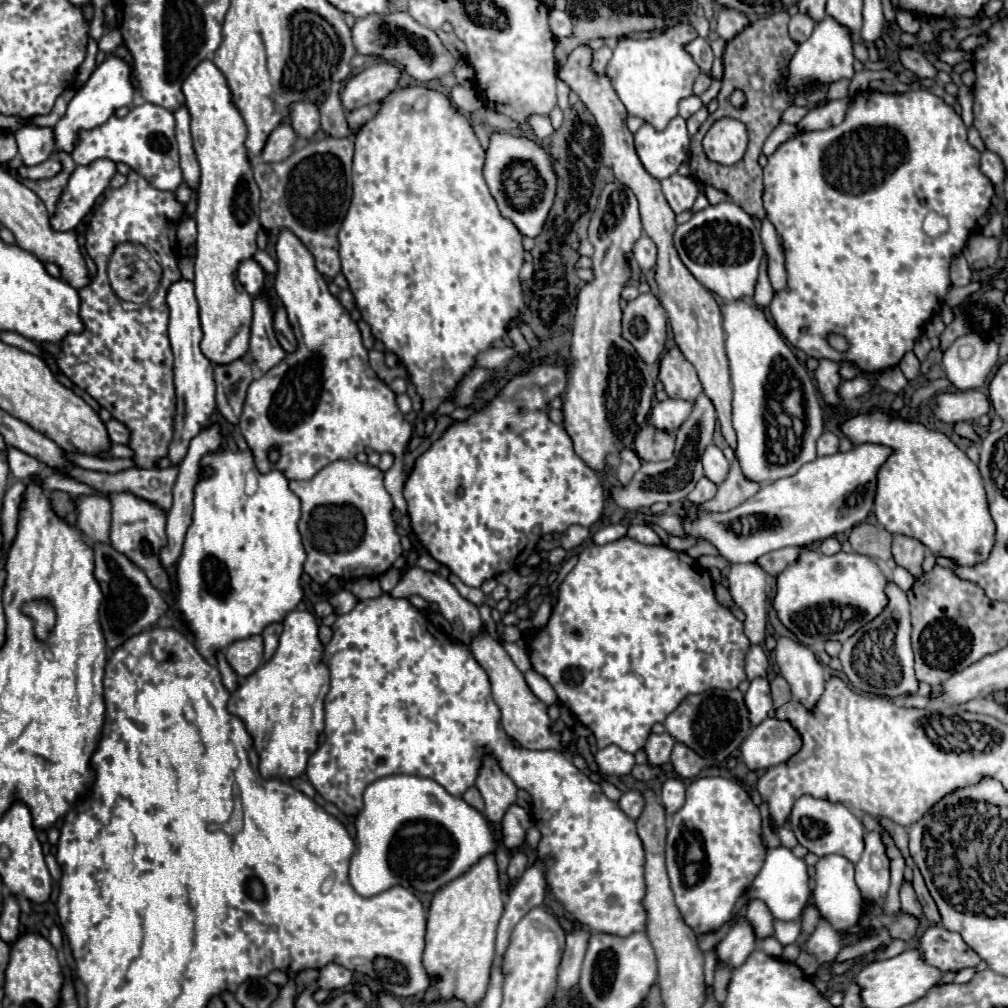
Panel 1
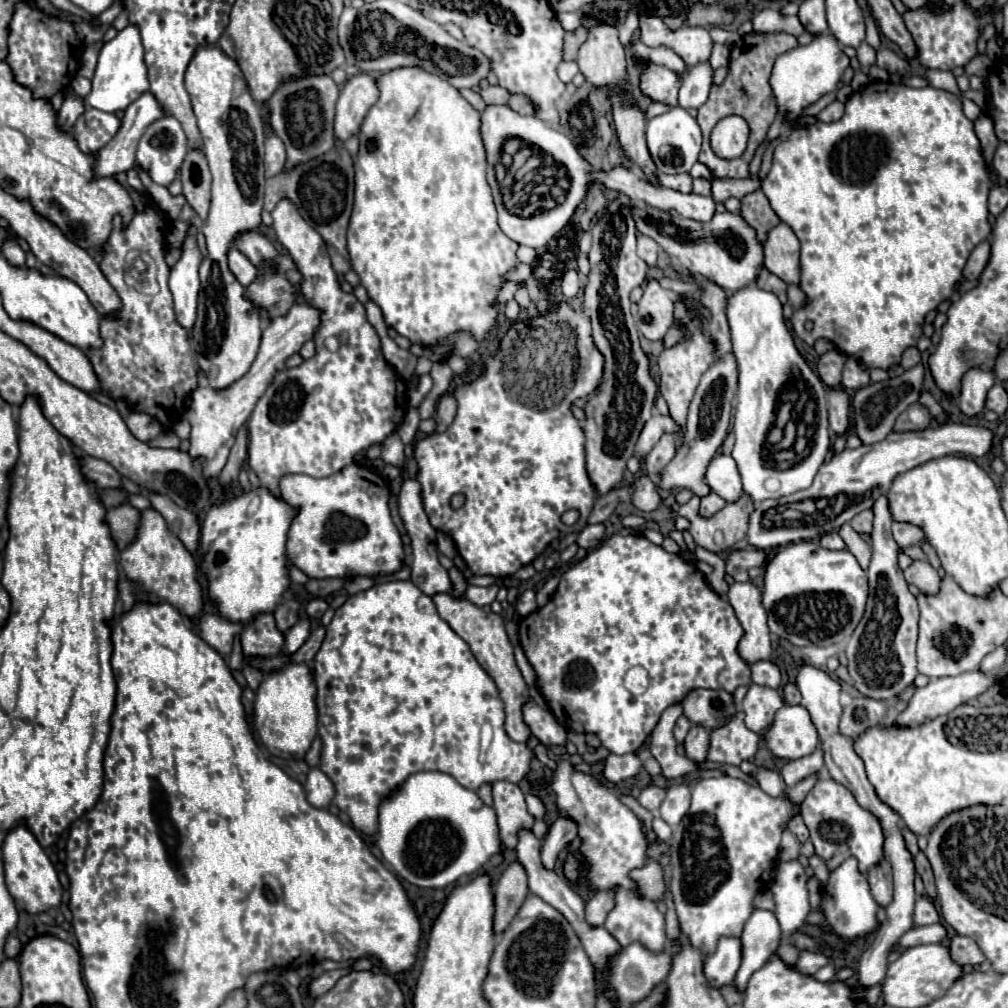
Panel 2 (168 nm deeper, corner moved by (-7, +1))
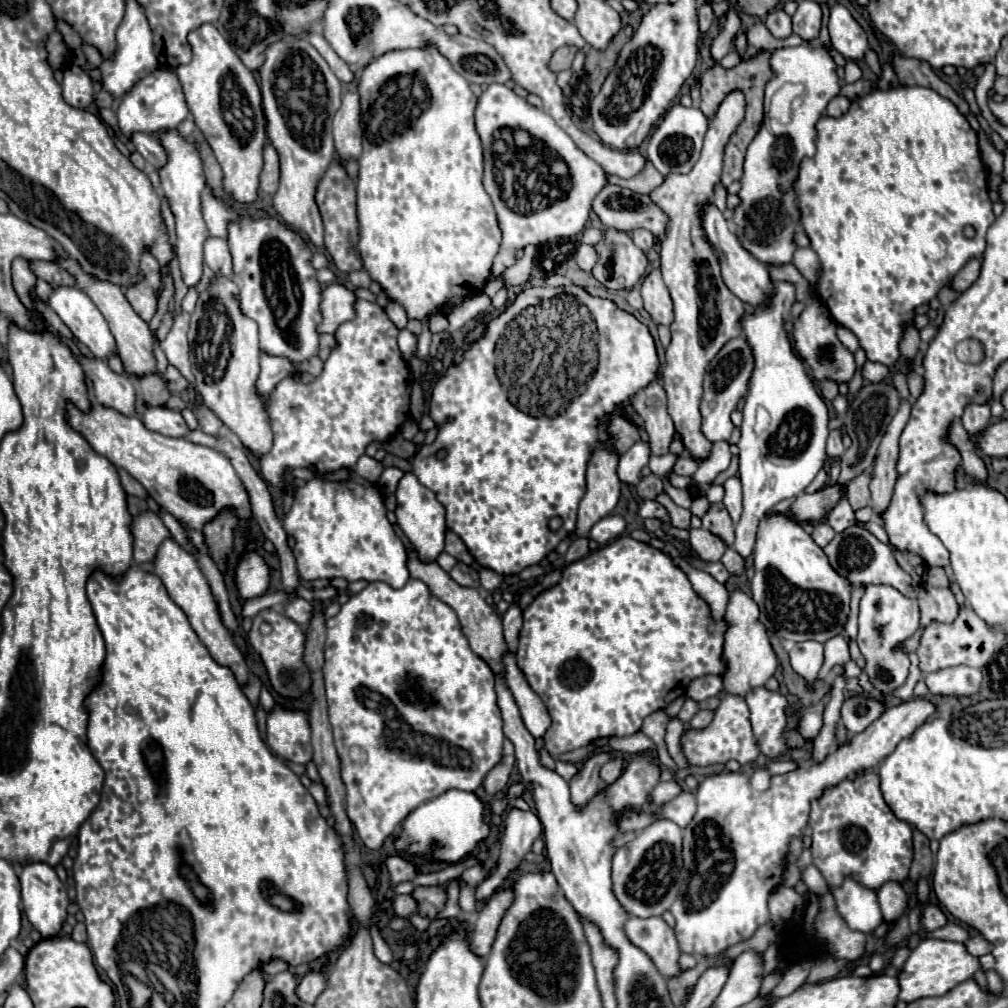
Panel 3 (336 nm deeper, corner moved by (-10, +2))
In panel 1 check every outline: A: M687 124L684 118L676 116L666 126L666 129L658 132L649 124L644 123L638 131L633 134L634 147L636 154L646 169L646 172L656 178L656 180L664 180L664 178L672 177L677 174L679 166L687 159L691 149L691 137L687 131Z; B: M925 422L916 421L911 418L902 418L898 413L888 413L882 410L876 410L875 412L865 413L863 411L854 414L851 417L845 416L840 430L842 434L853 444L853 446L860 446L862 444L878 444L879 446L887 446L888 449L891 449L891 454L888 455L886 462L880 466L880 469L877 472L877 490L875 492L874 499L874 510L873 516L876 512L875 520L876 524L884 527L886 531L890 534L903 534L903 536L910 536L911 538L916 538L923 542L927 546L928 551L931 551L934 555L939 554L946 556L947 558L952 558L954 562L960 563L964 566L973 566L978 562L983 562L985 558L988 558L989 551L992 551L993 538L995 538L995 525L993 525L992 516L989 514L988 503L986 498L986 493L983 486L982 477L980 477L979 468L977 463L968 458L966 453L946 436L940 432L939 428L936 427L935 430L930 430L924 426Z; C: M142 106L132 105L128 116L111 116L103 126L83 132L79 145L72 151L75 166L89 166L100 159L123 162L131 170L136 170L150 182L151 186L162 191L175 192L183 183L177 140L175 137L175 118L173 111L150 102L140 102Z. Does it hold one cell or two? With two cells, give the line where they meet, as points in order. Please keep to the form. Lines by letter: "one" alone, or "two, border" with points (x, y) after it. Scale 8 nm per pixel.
A: one
B: one
C: one

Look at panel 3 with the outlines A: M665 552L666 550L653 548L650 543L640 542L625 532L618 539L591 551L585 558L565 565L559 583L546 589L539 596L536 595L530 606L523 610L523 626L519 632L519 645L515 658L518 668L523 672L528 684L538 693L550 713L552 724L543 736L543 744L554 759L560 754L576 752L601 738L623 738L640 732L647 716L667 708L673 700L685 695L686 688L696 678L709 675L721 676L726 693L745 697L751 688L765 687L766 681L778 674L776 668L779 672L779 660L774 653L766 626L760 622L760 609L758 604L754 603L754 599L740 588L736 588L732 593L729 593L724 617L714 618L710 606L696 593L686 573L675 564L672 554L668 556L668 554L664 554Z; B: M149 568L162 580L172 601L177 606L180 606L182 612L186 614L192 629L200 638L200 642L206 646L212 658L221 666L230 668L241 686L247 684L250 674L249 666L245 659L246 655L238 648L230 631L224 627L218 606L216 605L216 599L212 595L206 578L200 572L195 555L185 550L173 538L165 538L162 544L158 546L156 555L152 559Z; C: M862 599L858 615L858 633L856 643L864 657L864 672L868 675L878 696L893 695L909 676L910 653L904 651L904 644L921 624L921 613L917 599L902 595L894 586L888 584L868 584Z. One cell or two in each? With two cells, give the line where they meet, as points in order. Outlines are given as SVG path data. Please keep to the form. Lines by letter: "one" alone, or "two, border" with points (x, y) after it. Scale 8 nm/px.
A: two, border (724, 616), (727, 626), (723, 640), (722, 657), (727, 665), (727, 669), (723, 677)
B: one
C: one

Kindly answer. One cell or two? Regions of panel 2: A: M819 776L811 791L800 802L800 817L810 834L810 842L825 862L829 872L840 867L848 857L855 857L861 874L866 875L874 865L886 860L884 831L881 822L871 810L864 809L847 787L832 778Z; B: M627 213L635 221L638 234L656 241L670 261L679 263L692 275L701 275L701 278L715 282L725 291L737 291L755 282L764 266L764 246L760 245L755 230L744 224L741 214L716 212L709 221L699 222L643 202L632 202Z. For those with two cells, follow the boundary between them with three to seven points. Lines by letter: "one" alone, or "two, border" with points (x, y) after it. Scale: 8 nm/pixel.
A: one
B: one

